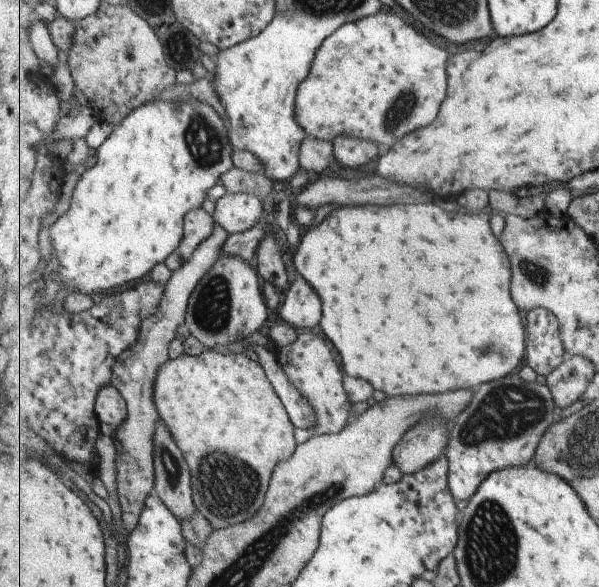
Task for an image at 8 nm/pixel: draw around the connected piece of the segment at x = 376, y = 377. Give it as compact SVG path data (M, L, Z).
M433 203L391 205L391 207L365 205L365 207L336 208L319 225L309 227L294 255L294 267L321 296L324 308L320 327L336 347L344 372L356 378L366 379L374 389L383 391L388 396L397 397L465 390L468 387L477 387L477 385L503 379L517 371L523 357L526 357L525 349L528 348L528 345L525 345L525 327L519 315L519 306L511 297L513 287L511 259L504 245L499 243L499 239L493 235L493 232L491 231L491 217L487 217L485 213L475 213L475 215L447 213L443 207L433 205Z

